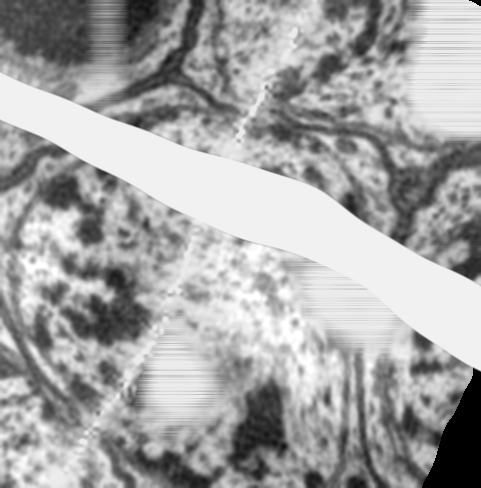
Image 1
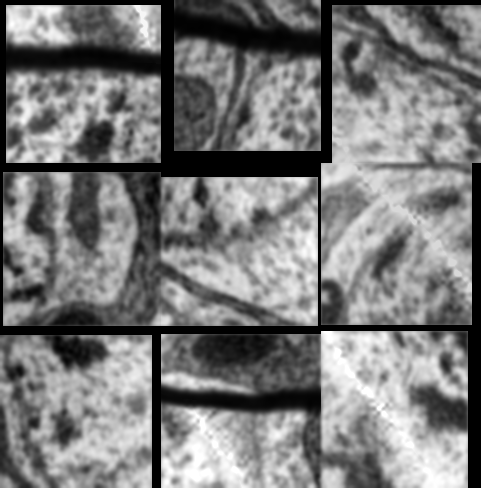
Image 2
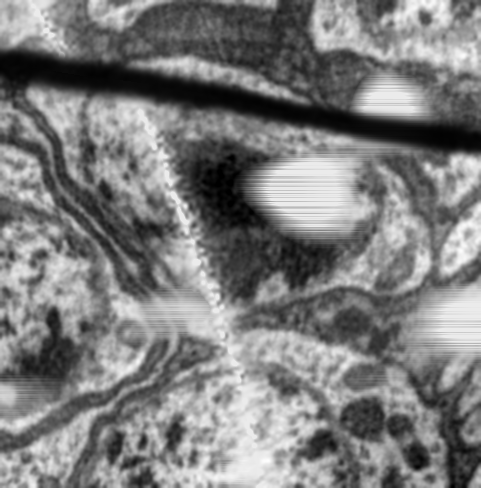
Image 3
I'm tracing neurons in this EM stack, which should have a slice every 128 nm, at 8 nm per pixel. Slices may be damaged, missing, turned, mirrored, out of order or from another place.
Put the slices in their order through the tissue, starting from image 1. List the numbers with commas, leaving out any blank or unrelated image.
1, 2, 3

